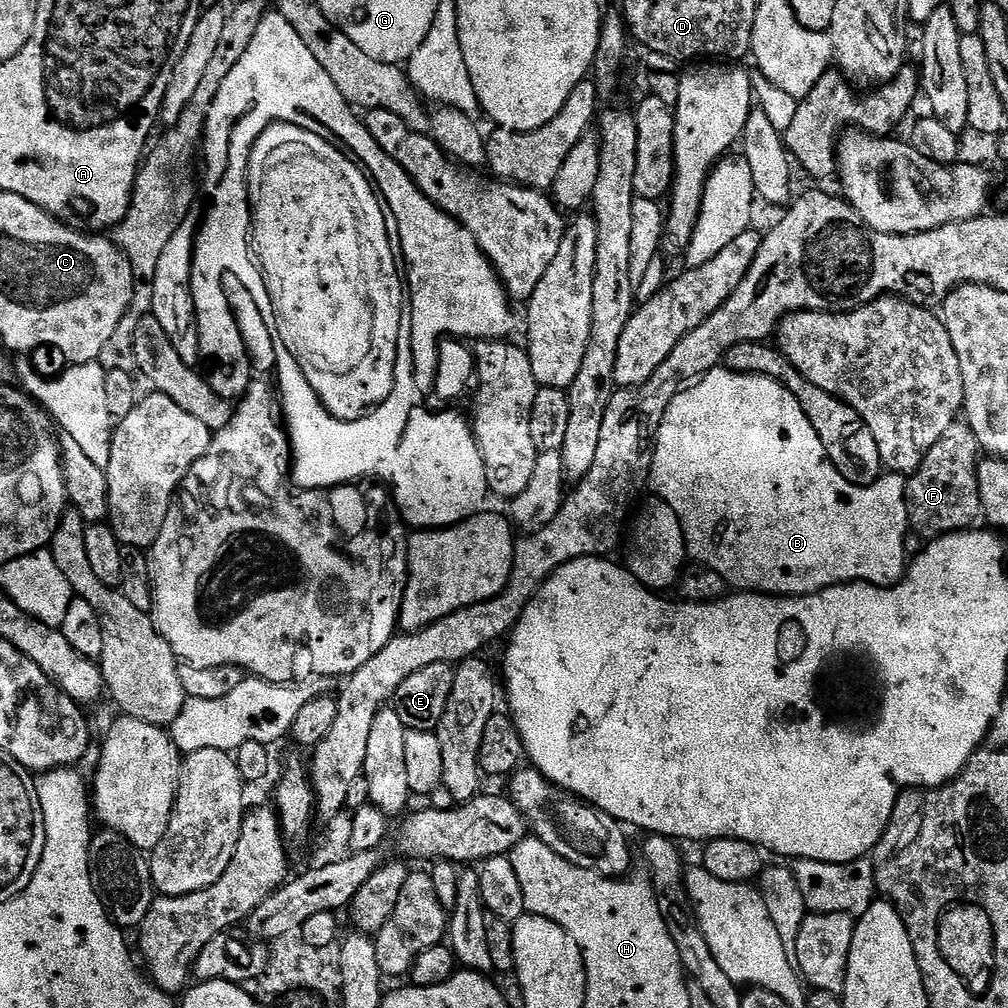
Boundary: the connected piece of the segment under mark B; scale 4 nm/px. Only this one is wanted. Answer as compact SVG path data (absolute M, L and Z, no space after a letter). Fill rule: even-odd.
M721 366L712 368L701 380L697 380L696 383L688 385L684 391L679 392L674 398L674 402L670 402L670 406L660 423L660 429L656 432L654 447L652 449L650 488L656 491L653 493L659 499L666 502L666 506L670 506L670 510L674 510L674 514L678 514L678 522L684 531L684 541L688 544L689 557L697 564L707 564L709 568L713 568L715 572L722 574L724 579L735 585L737 589L755 590L764 593L765 596L809 596L812 592L820 592L824 588L829 588L835 584L855 584L859 582L862 584L877 584L880 588L887 588L899 584L906 575L904 537L909 536L910 525L908 523L908 485L905 477L900 474L884 474L881 475L879 480L875 480L872 484L867 484L866 486L858 486L857 484L846 482L846 478L842 478L842 474L838 474L834 462L830 462L830 458L826 454L826 446L822 446L822 438L818 438L818 430L814 430L814 426L810 426L810 418L806 418L806 414L802 410L798 398L794 394L790 394L790 390L785 388L777 380L771 380L769 376L751 376L750 374L742 374L741 372L731 372L729 368Z

